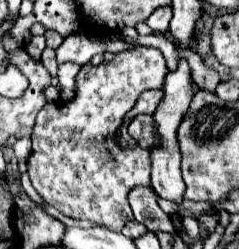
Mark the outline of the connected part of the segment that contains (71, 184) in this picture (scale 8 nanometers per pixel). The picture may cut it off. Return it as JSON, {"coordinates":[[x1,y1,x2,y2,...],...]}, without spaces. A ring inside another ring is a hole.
{"coordinates":[[136,47,134,51,122,51,118,53,110,63,100,63,100,65,94,65,94,63,86,63,80,67,78,75,76,75,76,97,66,103,66,105,58,105,55,103,46,103,40,110,36,118,36,129,32,131,32,155,28,157,28,175,32,179,32,185,40,191,40,197,48,203,48,205,54,205,62,215,68,215,72,219,88,219,88,221,94,221,98,223,100,227,106,227,106,229,112,229,112,231,122,231,122,227,134,219,134,213,132,213,132,207,128,203,128,193,132,187,136,185,150,185,150,157,144,149,138,147,138,151,122,151,118,145,116,145,116,129,120,127,122,123,122,117,134,107,136,99,140,97,142,91,146,89,160,89,162,83,164,83,164,75,166,75,168,67,166,67,166,61,164,61,164,55,154,49,154,47]]}

